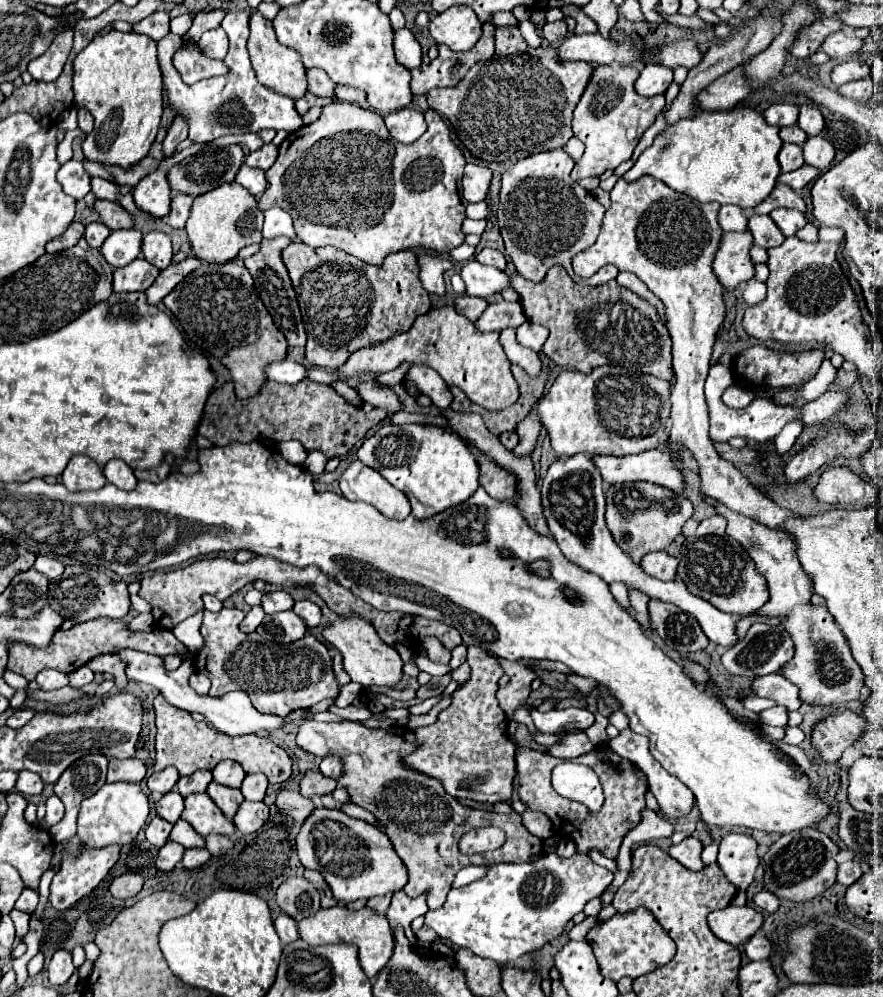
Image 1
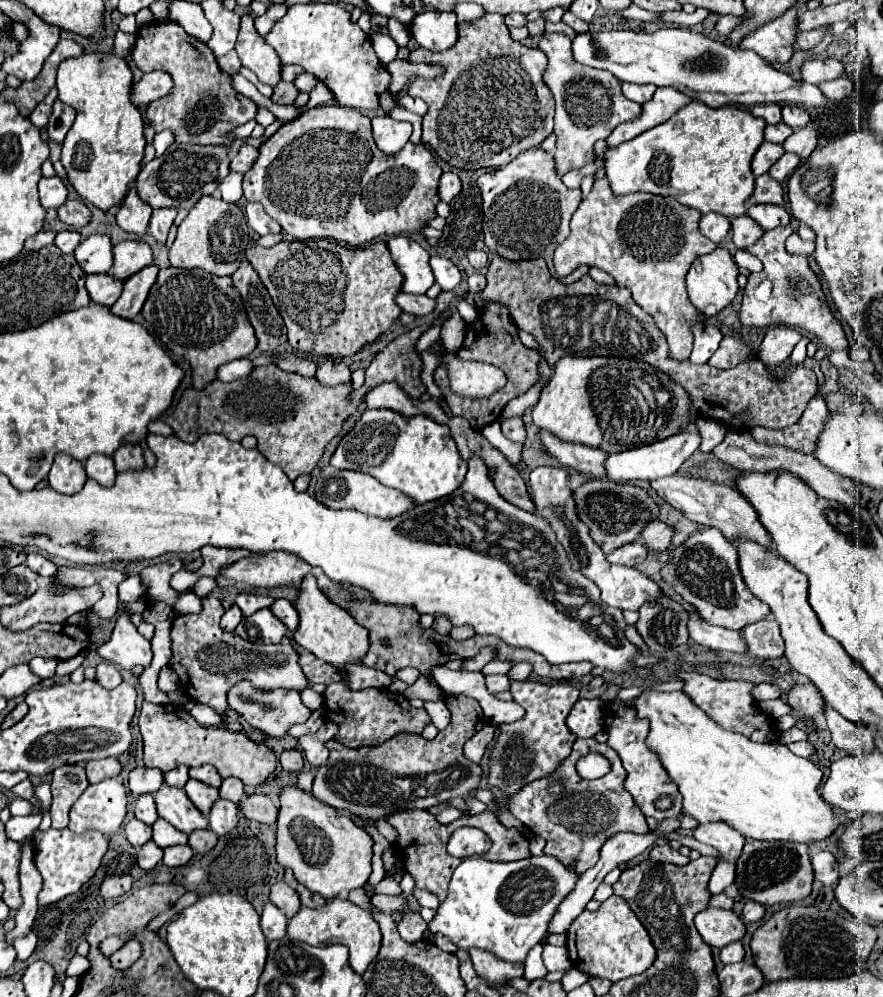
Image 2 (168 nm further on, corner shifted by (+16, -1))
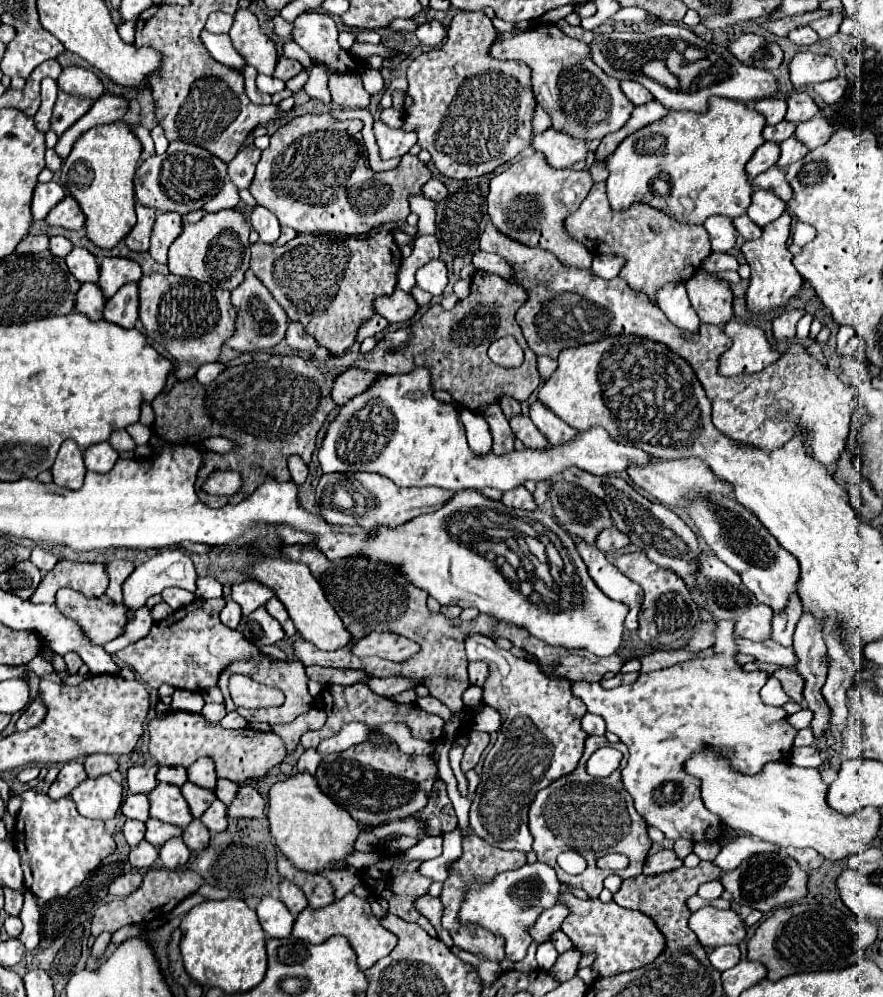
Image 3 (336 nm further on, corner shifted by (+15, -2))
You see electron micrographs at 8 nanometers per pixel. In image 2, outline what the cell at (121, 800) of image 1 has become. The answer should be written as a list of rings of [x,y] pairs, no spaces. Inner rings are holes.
[[[118,777],[104,779],[96,785],[88,785],[70,813],[70,829],[84,833],[96,829],[104,835],[112,835],[120,829],[126,817],[126,789]]]

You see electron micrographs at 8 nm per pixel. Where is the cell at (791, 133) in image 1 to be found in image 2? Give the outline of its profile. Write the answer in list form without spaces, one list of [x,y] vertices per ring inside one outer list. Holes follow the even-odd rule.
[[[784,123],[766,125],[766,129],[764,129],[764,139],[770,143],[784,143],[790,135],[792,135],[792,129]]]

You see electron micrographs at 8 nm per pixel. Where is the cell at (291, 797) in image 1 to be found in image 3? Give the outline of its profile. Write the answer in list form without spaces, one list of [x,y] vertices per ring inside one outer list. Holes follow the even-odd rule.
[[[241,786],[237,798],[227,808],[229,818],[265,818],[265,800],[251,786]]]

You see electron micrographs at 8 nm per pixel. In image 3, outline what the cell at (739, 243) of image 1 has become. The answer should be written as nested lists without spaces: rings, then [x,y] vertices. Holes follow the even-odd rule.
[[[697,270],[695,278],[685,284],[687,296],[705,324],[723,324],[729,322],[733,310],[731,300],[733,294],[729,290],[729,282],[717,278],[707,270]]]

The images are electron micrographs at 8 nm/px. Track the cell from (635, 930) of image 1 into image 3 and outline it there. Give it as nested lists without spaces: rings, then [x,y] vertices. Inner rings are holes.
[[[561,892],[561,900],[571,908],[571,914],[561,924],[561,930],[569,936],[573,946],[583,956],[595,956],[593,970],[597,970],[599,976],[615,976],[629,970],[639,970],[647,964],[651,964],[661,950],[665,948],[665,938],[653,924],[649,916],[643,912],[633,912],[627,908],[621,908],[619,904],[601,902],[599,898],[593,900],[579,900],[571,892]]]

